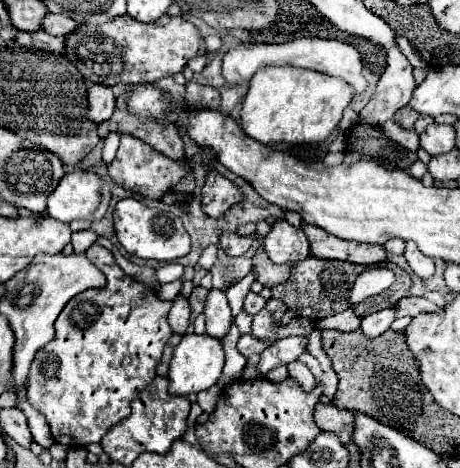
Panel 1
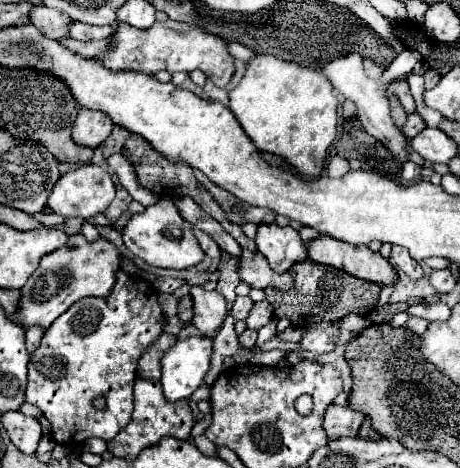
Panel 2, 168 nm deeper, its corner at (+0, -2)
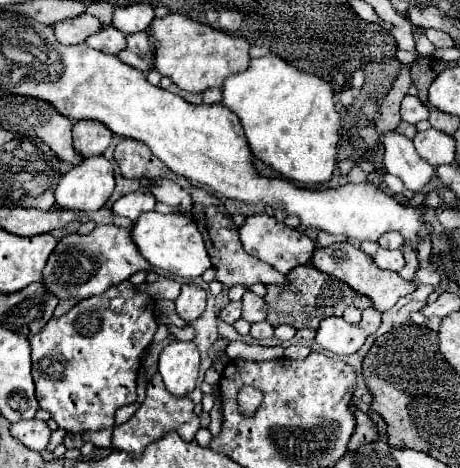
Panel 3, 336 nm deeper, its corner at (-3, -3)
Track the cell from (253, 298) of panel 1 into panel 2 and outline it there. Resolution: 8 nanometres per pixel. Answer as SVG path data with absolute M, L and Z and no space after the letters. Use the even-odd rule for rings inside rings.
M236 297L236 301L234 301L234 305L232 305L232 309L230 309L230 315L236 319L236 321L240 321L240 319L246 319L248 317L248 311L252 309L252 299L250 297Z

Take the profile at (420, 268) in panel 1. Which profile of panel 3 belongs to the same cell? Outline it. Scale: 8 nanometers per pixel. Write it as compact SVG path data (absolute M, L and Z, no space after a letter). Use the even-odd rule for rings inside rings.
M379 248L377 254L373 256L373 260L377 262L379 268L395 270L395 272L399 272L405 266L405 258L403 258L403 250L401 248L397 248L397 250L383 250L383 248Z

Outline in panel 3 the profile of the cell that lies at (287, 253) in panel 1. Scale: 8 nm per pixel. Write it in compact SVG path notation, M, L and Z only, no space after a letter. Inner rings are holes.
M267 214L249 216L247 222L239 228L239 236L241 236L243 248L247 248L247 252L251 256L255 256L255 258L271 264L281 274L287 274L295 266L307 264L311 260L313 250L315 250L315 242L311 238L307 238L303 232L287 228L285 224L279 224L273 216L267 216Z

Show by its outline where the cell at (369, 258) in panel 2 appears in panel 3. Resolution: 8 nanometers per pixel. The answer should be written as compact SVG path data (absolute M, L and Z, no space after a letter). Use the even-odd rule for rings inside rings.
M339 242L339 244L331 244L327 248L317 248L313 252L313 266L325 274L331 274L331 276L347 282L353 290L371 298L373 306L381 312L389 310L391 306L395 306L395 302L399 298L403 298L405 294L411 294L415 290L415 284L403 280L397 272L381 270L369 254L365 254L361 248L357 248L351 242Z

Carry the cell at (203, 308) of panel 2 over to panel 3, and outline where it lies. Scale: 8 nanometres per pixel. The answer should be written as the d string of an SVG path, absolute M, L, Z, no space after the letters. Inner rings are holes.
M185 284L179 298L175 300L177 314L185 322L197 320L205 312L205 306L207 306L207 292L195 284Z

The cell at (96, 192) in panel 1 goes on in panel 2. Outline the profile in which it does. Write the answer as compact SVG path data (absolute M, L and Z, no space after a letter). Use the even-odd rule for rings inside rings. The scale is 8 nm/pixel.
M82 165L78 169L72 169L68 173L64 173L52 195L48 197L48 207L50 211L58 213L58 215L64 215L64 217L82 217L82 219L90 219L98 213L104 213L106 207L112 203L114 199L114 181L110 177L110 173L98 165Z

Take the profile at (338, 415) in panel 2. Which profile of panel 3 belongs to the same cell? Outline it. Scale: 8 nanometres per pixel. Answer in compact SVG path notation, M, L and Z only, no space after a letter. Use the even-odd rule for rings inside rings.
M355 408L353 416L357 418L357 426L355 426L355 432L349 440L349 450L357 450L361 444L367 444L367 442L373 442L379 438L377 428L371 422L371 418L367 418L367 414L363 414L359 408Z

